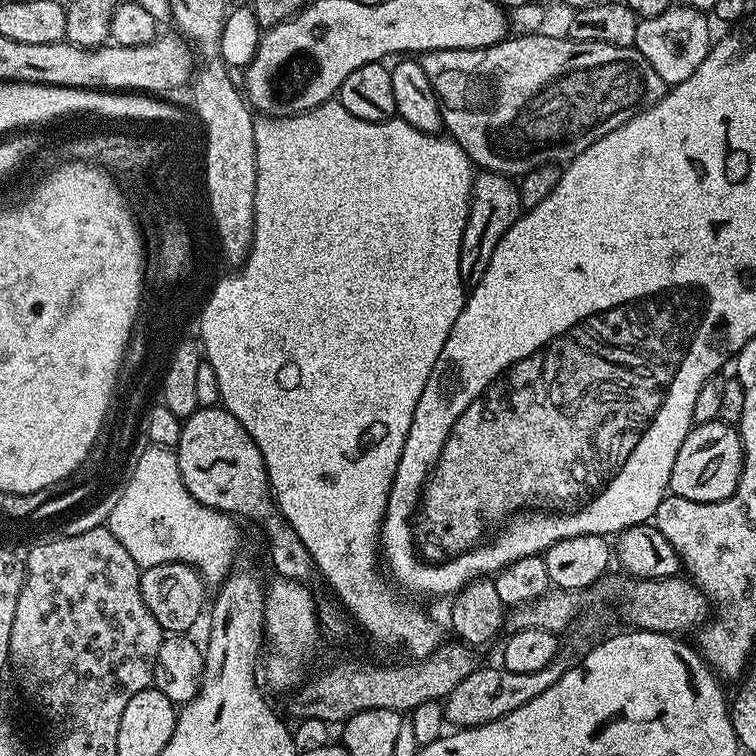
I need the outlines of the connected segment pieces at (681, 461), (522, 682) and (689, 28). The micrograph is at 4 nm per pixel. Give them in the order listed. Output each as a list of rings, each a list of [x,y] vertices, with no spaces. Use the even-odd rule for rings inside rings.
[[[727,421],[697,424],[682,442],[671,470],[669,491],[686,501],[699,504],[722,501],[730,496],[740,481],[744,463],[743,440],[739,431]]]
[[[560,650],[549,664],[542,666],[542,670],[534,670],[530,674],[511,672],[503,666],[477,666],[470,675],[462,678],[462,682],[458,682],[458,686],[454,686],[452,693],[443,701],[444,719],[457,729],[494,722],[494,718],[502,718],[502,714],[510,714],[510,710],[526,706],[526,702],[530,702],[530,698],[538,698],[542,690],[550,690],[550,686],[554,686],[554,682],[558,682],[558,678],[562,678],[562,674],[566,674],[573,663],[573,657],[568,657],[564,650]]]
[[[673,5],[654,18],[640,20],[633,47],[654,67],[665,85],[680,84],[694,74],[712,45],[707,15],[693,8]]]

